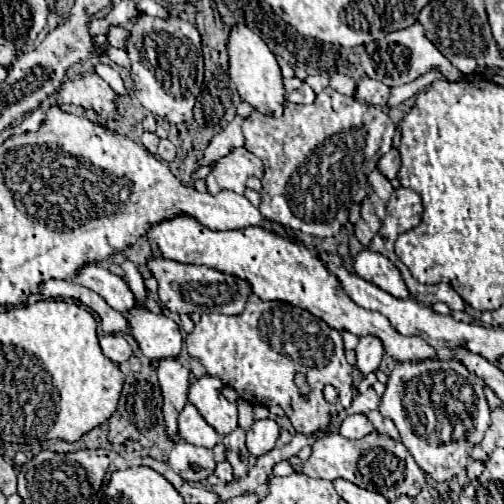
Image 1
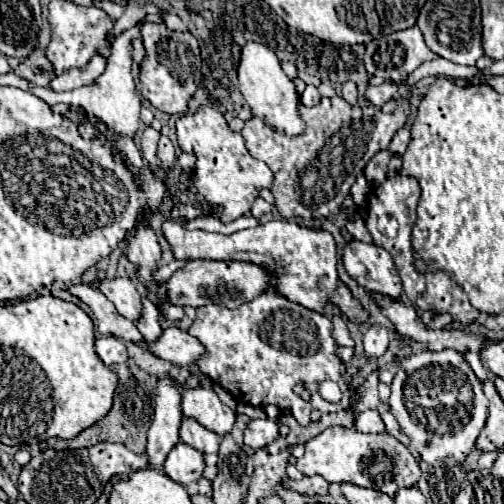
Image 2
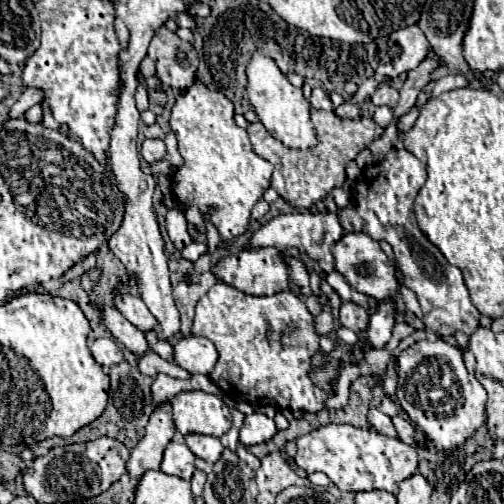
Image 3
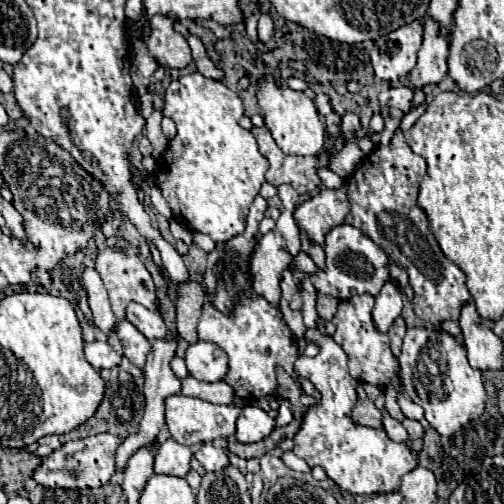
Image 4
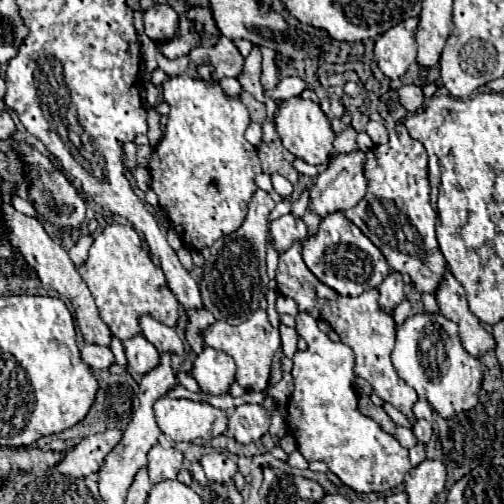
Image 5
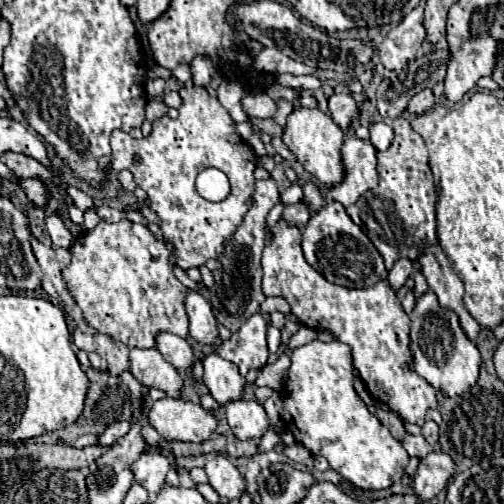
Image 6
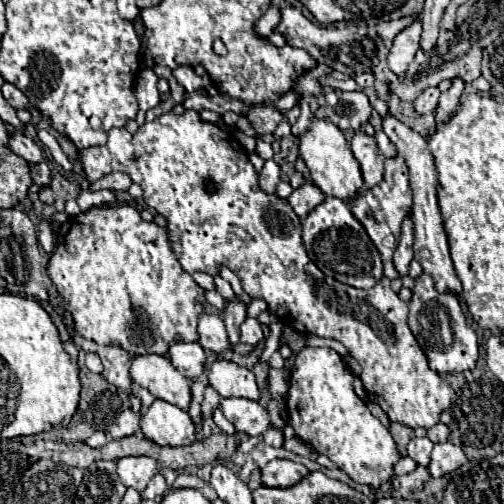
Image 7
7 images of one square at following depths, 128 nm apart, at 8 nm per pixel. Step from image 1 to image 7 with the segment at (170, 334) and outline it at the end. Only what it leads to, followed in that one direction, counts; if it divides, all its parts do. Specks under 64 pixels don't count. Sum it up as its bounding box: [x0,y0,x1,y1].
[208,360,260,400]

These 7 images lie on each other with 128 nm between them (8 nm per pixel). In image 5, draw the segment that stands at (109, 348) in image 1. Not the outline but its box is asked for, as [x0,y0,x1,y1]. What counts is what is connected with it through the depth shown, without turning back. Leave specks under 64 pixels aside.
[82,344,114,370]

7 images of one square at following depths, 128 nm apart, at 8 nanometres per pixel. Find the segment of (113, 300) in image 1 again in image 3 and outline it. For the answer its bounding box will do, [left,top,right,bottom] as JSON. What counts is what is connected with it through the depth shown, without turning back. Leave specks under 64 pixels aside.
[114,292,158,332]

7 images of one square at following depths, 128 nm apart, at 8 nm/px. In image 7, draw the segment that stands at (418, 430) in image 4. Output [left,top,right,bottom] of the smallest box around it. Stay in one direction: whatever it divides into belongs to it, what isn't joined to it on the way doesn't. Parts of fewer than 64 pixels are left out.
[428,422,448,442]

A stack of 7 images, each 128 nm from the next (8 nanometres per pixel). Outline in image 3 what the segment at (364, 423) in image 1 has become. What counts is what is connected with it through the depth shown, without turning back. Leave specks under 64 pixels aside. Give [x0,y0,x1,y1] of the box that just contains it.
[368,408,396,438]

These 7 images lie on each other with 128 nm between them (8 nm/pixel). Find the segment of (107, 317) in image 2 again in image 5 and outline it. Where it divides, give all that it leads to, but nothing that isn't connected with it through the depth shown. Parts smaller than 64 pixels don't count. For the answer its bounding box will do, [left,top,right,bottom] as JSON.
[124,336,160,376]

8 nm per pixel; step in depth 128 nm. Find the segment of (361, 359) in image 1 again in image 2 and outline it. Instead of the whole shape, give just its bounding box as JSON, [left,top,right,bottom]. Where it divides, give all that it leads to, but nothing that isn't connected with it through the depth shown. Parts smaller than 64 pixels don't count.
[364,324,390,358]

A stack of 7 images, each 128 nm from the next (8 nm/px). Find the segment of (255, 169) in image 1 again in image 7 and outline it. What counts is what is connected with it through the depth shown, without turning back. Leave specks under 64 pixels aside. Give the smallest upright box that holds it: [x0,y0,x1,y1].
[78,110,450,428]

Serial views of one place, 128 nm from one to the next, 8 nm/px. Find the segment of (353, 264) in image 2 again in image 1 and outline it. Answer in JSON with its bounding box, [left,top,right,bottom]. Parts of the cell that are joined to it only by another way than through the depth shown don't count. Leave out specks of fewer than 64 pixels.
[354,248,410,300]

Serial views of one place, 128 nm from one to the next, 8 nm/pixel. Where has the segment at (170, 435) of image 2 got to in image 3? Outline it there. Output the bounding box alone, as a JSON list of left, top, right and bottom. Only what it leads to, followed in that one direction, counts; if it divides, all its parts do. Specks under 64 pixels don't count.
[128,404,176,490]

